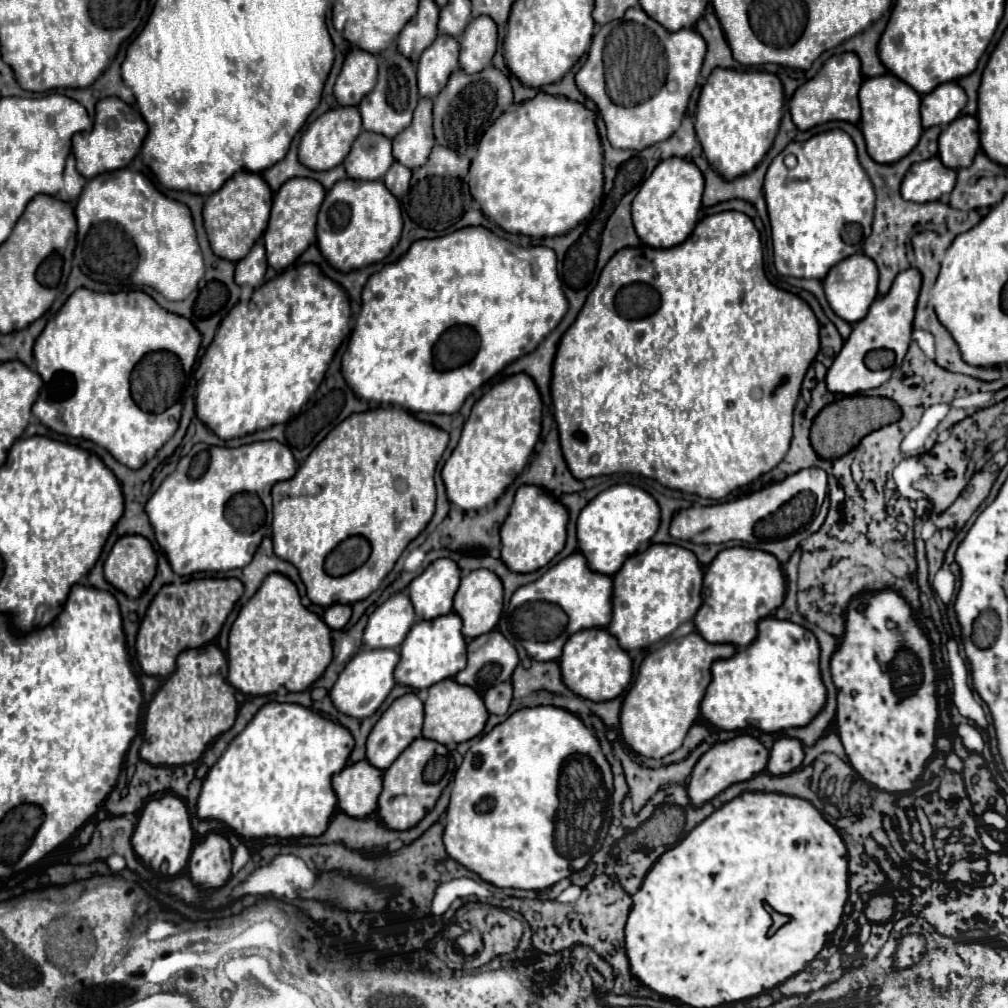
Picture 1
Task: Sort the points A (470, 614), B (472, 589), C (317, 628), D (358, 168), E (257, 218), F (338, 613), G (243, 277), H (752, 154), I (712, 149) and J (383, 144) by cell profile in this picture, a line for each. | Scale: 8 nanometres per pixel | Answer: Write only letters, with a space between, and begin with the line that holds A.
A B
C
D J
E
F
G
H I

